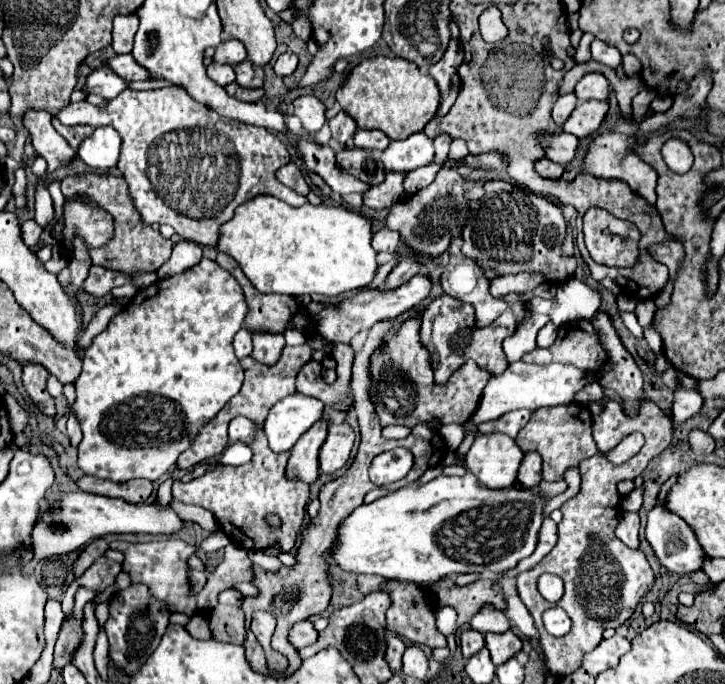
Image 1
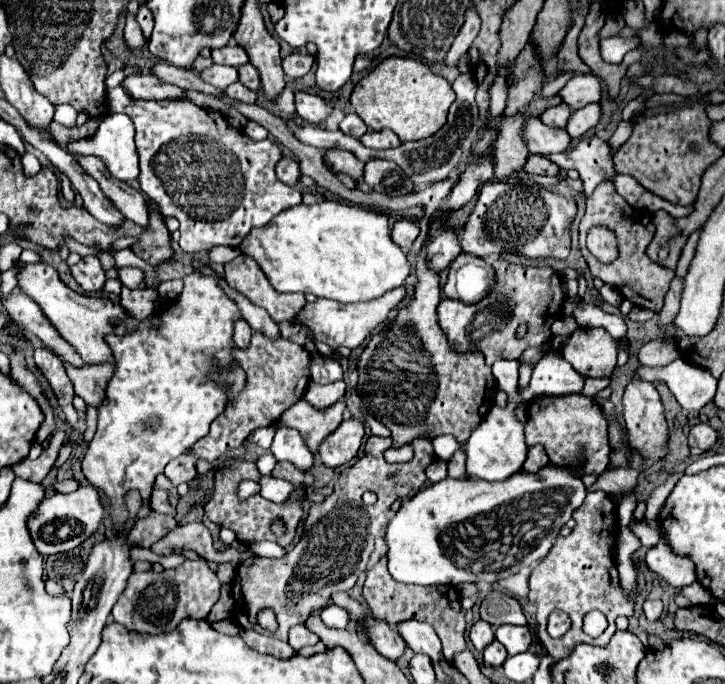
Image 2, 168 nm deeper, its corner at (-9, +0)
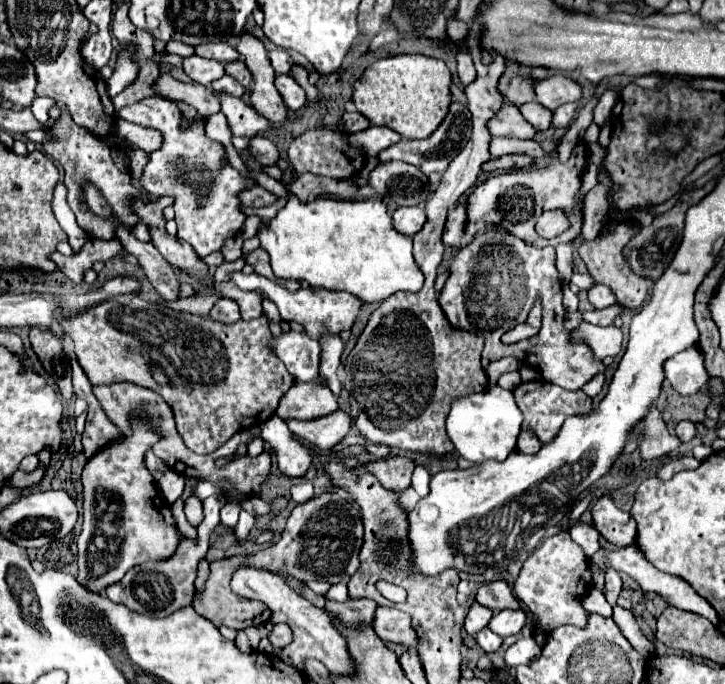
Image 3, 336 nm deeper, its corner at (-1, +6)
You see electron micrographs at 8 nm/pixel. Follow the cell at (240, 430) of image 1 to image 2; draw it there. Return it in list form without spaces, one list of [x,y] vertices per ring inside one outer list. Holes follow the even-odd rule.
[[[267,426],[267,428],[257,428],[249,434],[247,442],[253,442],[253,444],[259,444],[261,448],[269,450],[271,446],[271,440],[273,440],[273,434],[275,434],[275,428],[273,426]]]

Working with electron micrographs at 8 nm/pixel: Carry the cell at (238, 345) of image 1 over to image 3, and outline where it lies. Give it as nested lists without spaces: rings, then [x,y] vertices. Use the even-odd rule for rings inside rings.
[[[219,298],[215,302],[215,306],[211,308],[209,316],[215,320],[215,322],[221,322],[221,324],[235,324],[237,320],[241,320],[241,314],[239,314],[239,306],[229,300],[229,298]]]

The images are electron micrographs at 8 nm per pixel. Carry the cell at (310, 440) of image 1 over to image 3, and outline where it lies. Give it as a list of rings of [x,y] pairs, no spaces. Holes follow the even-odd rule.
[[[297,382],[285,392],[279,402],[277,416],[281,420],[315,420],[339,408],[335,394],[327,386],[313,386],[313,382]]]

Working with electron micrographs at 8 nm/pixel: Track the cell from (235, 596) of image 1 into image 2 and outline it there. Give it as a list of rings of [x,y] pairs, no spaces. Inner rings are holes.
[[[205,558],[185,560],[173,570],[157,572],[135,572],[131,574],[125,592],[113,606],[113,620],[129,630],[139,632],[165,632],[173,630],[183,618],[207,618],[213,604],[219,600],[221,582],[209,568]]]

